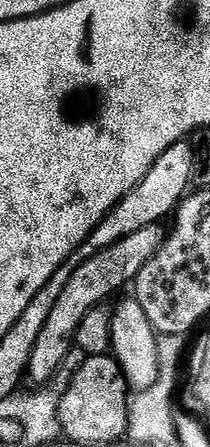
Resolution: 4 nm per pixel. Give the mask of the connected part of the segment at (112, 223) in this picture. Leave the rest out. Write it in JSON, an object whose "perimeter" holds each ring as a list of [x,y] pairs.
{"perimeter":[[[187,141],[174,144],[154,160],[154,168],[146,172],[139,186],[133,190],[122,201],[113,208],[98,224],[98,228],[86,243],[89,253],[102,252],[102,248],[110,248],[110,244],[116,244],[118,240],[125,239],[133,232],[146,228],[146,224],[155,222],[163,223],[175,211],[176,207],[184,201],[189,193],[192,176],[192,147]]]}

